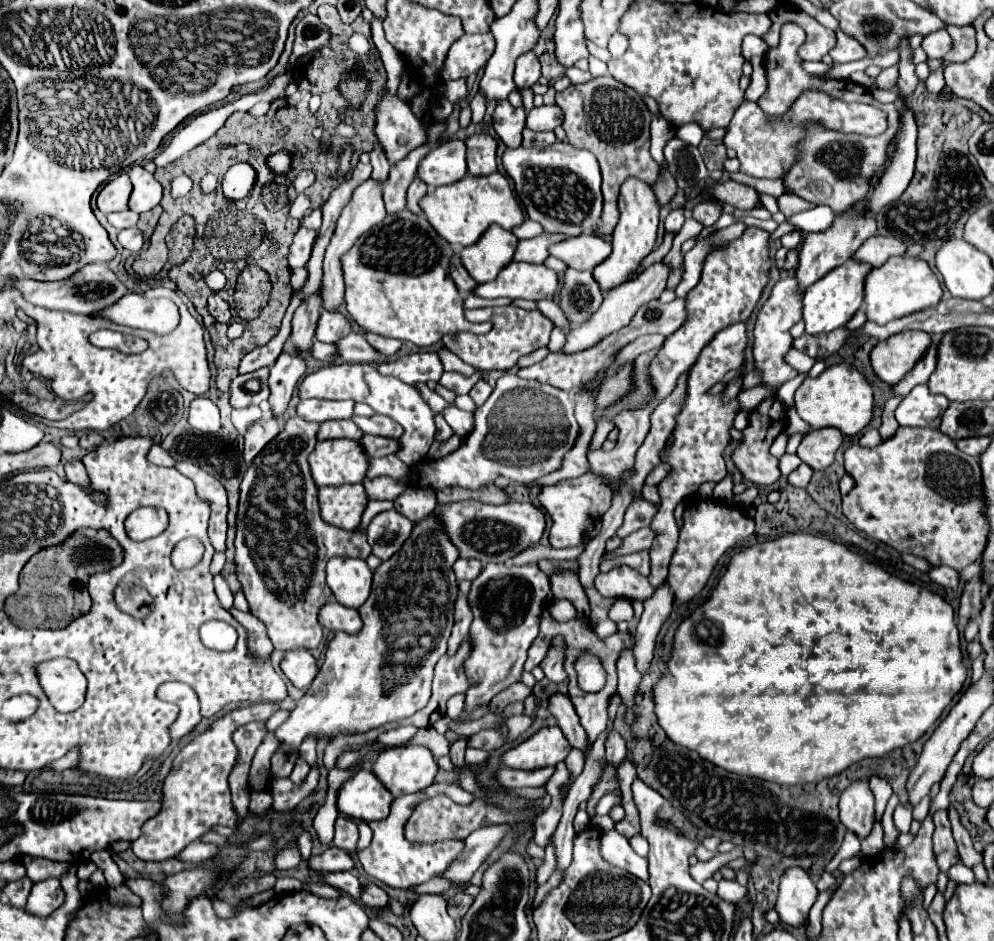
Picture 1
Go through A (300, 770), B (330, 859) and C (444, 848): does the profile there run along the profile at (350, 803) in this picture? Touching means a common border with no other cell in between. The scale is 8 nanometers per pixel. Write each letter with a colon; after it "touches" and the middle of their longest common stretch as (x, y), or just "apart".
A: apart
B: apart
C: touches (384, 817)

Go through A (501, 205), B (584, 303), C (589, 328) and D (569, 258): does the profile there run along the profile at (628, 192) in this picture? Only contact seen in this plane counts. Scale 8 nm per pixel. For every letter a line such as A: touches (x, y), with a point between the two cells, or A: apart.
A: apart
B: touches (597, 282)
C: touches (621, 284)
D: touches (606, 257)

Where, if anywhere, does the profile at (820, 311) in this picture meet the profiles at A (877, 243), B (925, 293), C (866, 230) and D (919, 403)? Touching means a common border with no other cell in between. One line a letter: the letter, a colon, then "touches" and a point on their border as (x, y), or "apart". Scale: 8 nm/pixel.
A: touches (862, 261)
B: touches (863, 285)
C: touches (826, 273)
D: apart

